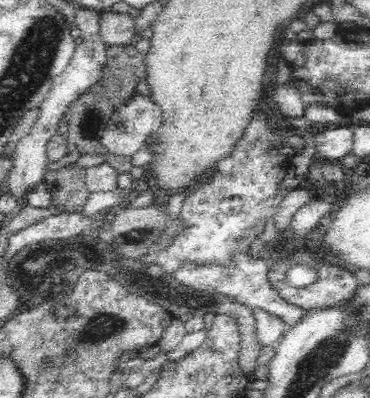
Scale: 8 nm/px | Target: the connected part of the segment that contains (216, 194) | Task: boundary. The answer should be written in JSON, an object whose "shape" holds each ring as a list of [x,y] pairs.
{"shape":[[[254,115],[252,123],[246,126],[242,137],[234,143],[230,153],[216,161],[215,169],[210,177],[202,184],[194,187],[190,194],[186,196],[181,207],[182,222],[187,227],[168,247],[167,260],[161,264],[161,268],[168,273],[173,273],[174,269],[186,261],[194,263],[228,263],[232,253],[248,253],[253,240],[263,233],[265,224],[269,220],[274,220],[280,203],[289,192],[284,187],[279,186],[287,170],[291,166],[291,158],[285,157],[278,151],[282,147],[280,132],[272,133],[268,127],[268,121],[264,115]]]}

